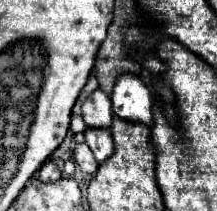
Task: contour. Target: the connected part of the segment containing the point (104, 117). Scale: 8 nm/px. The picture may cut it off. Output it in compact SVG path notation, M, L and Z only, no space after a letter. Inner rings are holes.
M101 89L83 101L83 121L91 129L109 129L113 123L111 99Z

